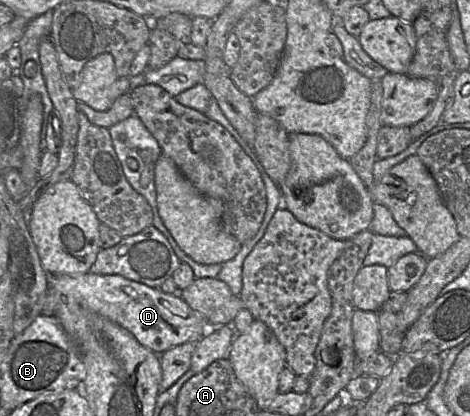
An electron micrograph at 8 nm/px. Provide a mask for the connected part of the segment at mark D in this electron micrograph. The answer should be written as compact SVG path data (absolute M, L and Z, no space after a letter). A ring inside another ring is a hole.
M89 272L74 275L48 273L48 287L65 295L69 302L76 302L83 308L127 329L141 345L158 355L182 343L199 341L209 329L206 319L193 310L179 293L165 293L159 288L149 287L121 275L97 275Z

